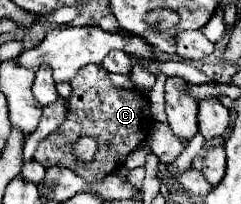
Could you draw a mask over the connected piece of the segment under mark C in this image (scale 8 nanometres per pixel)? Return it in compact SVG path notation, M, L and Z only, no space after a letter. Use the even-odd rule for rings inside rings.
M85 65L69 83L73 87L73 93L69 97L67 121L63 121L55 133L39 143L39 149L35 151L35 161L39 161L43 167L61 165L85 177L87 181L99 181L101 177L109 175L101 167L121 167L127 155L133 153L147 139L149 127L153 125L149 99L137 89L117 89L109 81L109 75L101 65ZM89 133L93 133L93 137L99 141L99 153L91 163L77 163L73 159L73 143L79 139L79 135Z

